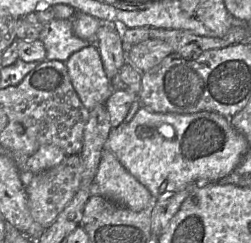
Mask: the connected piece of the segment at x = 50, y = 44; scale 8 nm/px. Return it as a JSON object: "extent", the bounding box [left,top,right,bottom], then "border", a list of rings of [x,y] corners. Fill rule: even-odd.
{"extent":[39,19,89,63],"border":[[[53,19],[42,25],[39,38],[46,49],[46,60],[59,60],[64,63],[75,52],[89,45],[73,33],[71,19]]]}

